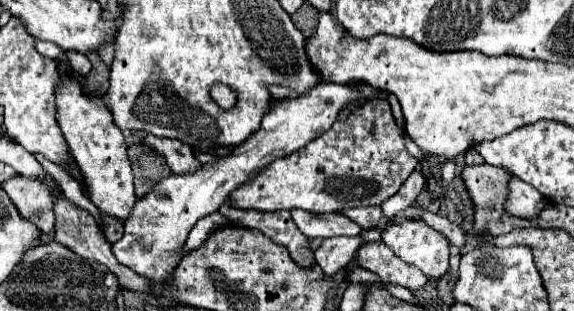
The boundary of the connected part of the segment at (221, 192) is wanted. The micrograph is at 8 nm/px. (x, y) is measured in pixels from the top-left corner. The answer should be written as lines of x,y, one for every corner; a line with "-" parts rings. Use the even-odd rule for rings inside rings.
322,83
310,93
278,101
262,119
262,127
250,139
234,147
226,157
218,159
216,163
206,163
194,173
172,173
154,185
148,195
138,199
132,215
124,223
122,239
112,245
112,253
122,265
128,265
144,279
152,283
168,283
182,261
188,233
198,219
216,213
222,203
228,201
230,193
256,177
260,169
266,169
272,161
286,157
314,141
322,131
332,127
342,107
356,101
360,101
358,93
338,83

